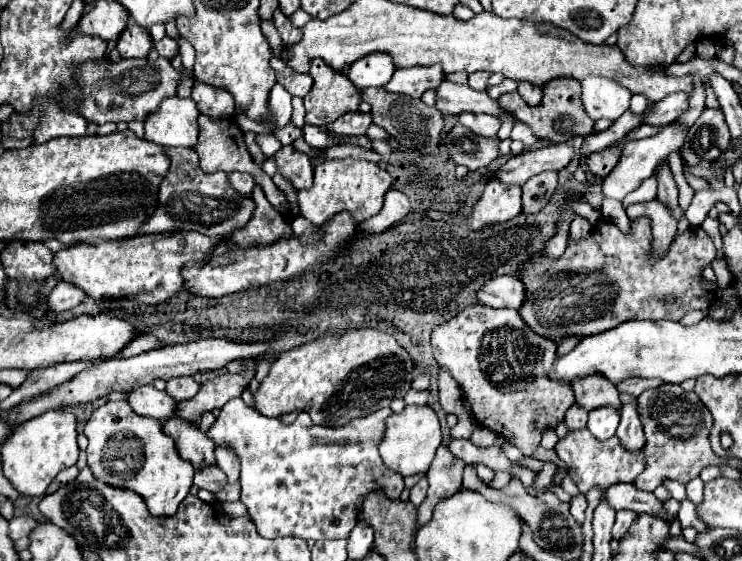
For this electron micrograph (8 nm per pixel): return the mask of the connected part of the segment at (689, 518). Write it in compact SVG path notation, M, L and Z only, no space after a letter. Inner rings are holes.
M684 500L684 502L682 502L680 512L678 512L678 520L680 520L682 528L692 526L692 528L696 528L698 532L708 532L708 530L710 530L710 528L706 528L706 524L702 524L702 520L698 520L696 506L694 506L690 500Z

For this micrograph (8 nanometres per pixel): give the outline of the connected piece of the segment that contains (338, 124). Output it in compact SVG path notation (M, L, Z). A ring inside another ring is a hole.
M350 112L346 116L340 116L338 120L334 120L334 124L328 124L326 130L338 134L338 136L364 136L366 128L372 124L372 116L370 114L362 114L362 112Z

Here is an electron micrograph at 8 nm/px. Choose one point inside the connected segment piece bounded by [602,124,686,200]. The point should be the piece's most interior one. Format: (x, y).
(639, 159)

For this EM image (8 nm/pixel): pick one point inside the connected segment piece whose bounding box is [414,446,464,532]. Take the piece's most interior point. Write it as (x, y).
(445, 476)

